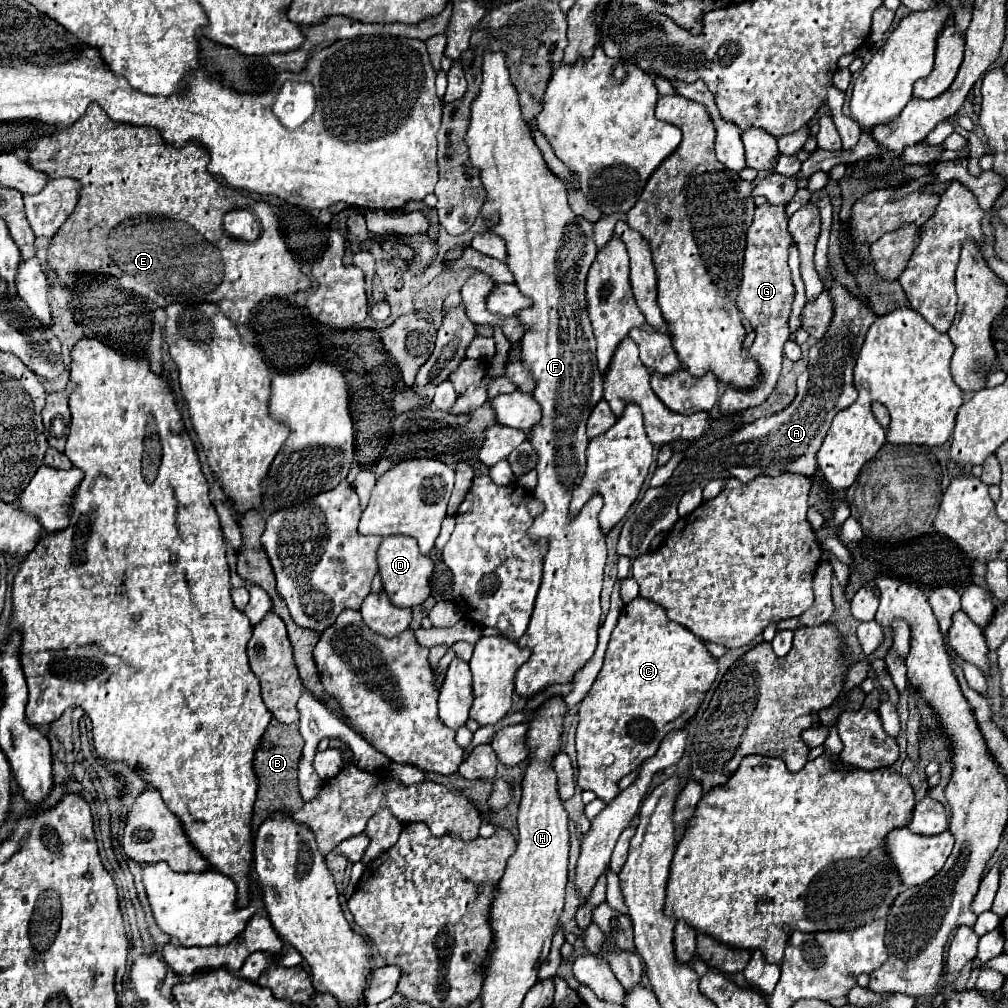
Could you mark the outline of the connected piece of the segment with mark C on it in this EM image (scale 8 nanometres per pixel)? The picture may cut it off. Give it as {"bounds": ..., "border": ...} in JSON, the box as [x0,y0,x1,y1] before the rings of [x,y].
{"bounds":[576,597,718,801],"border":[[[636,597],[624,605],[620,619],[612,631],[604,665],[580,703],[578,727],[576,727],[576,751],[578,751],[578,785],[590,789],[602,801],[612,801],[618,795],[618,779],[636,771],[636,767],[652,757],[666,733],[684,727],[692,719],[704,699],[704,693],[712,685],[718,669],[714,657],[706,651],[704,643],[686,627],[668,619],[666,609],[650,599]]]}

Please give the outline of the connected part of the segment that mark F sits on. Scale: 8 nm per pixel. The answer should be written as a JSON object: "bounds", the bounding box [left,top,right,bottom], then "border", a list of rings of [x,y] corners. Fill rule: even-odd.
{"bounds":[466,51,606,697],"border":[[[484,51],[482,63],[482,85],[478,95],[470,105],[470,125],[466,131],[466,145],[470,163],[480,173],[480,181],[486,189],[486,201],[480,209],[480,217],[486,223],[486,229],[506,243],[506,265],[514,275],[514,283],[526,295],[532,305],[516,313],[524,335],[520,339],[520,363],[532,375],[536,387],[532,397],[542,407],[542,419],[536,427],[530,429],[528,441],[536,451],[536,471],[538,485],[532,489],[532,495],[544,505],[544,511],[536,515],[532,527],[528,529],[528,537],[532,543],[546,543],[548,551],[544,555],[542,565],[542,583],[536,595],[534,613],[530,619],[530,627],[520,639],[520,647],[528,647],[532,651],[530,659],[516,671],[516,691],[524,697],[532,697],[540,689],[552,683],[572,681],[576,671],[590,661],[598,643],[598,627],[600,627],[600,591],[602,591],[602,575],[606,565],[606,535],[598,525],[598,513],[602,509],[602,497],[594,493],[580,513],[570,515],[568,501],[572,499],[572,491],[580,485],[580,477],[586,469],[586,421],[592,407],[602,399],[602,373],[596,363],[596,341],[592,335],[592,325],[588,319],[588,303],[586,303],[586,275],[596,257],[594,243],[594,223],[586,217],[576,215],[568,205],[566,185],[548,169],[536,141],[532,135],[532,125],[524,121],[518,91],[510,81],[508,61],[502,51]]]}

